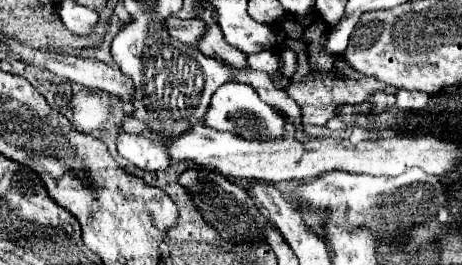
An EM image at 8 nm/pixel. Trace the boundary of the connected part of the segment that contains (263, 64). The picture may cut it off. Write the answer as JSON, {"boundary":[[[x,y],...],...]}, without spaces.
{"boundary":[[[265,50],[265,52],[259,52],[259,54],[249,54],[249,56],[247,56],[247,64],[249,64],[249,68],[253,68],[253,70],[263,70],[263,72],[267,72],[269,76],[277,78],[277,80],[281,82],[283,90],[285,90],[285,86],[289,86],[289,78],[285,78],[285,76],[281,74],[281,70],[279,70],[279,56],[273,56],[273,52]]]}

